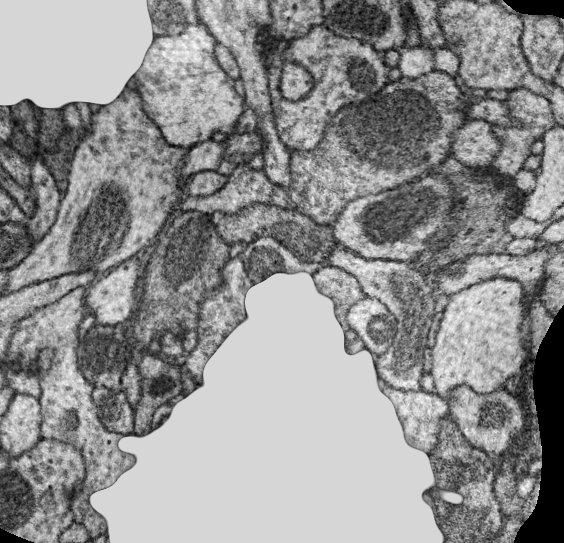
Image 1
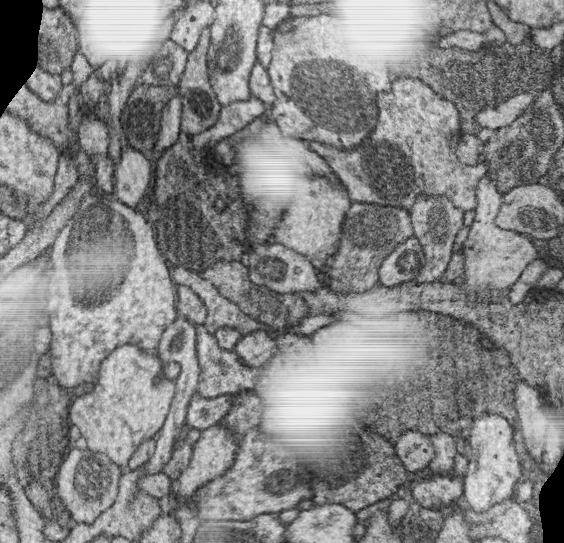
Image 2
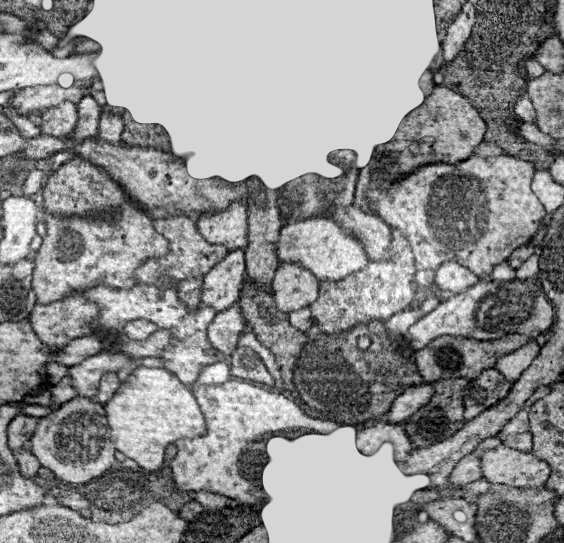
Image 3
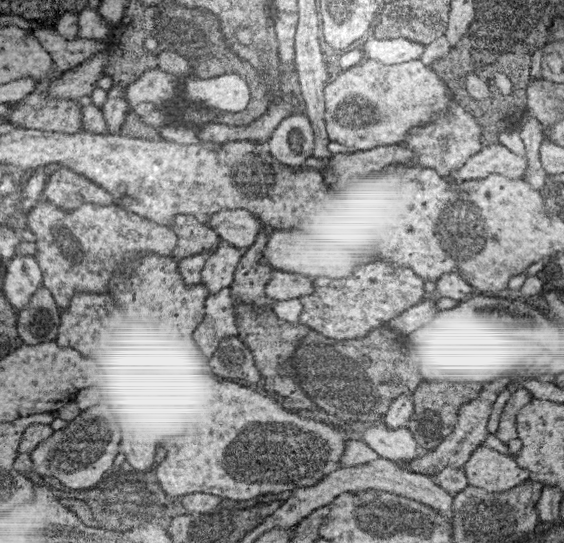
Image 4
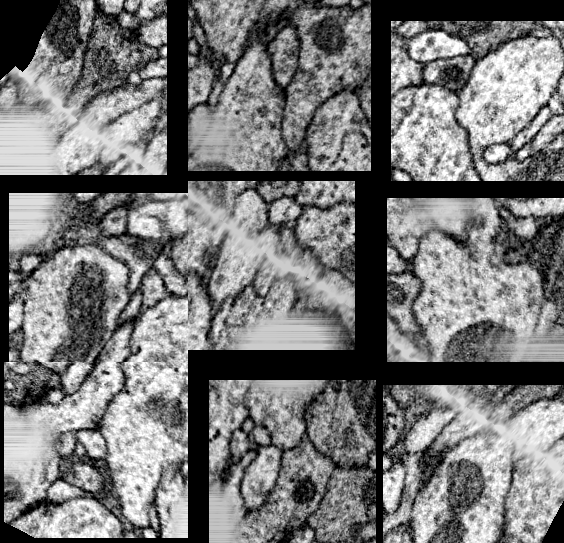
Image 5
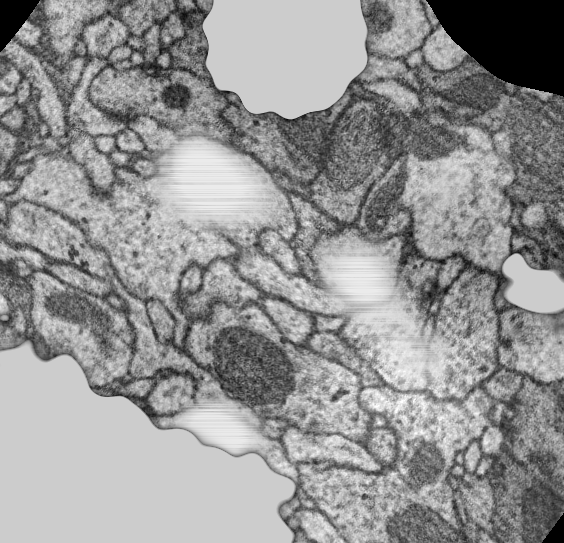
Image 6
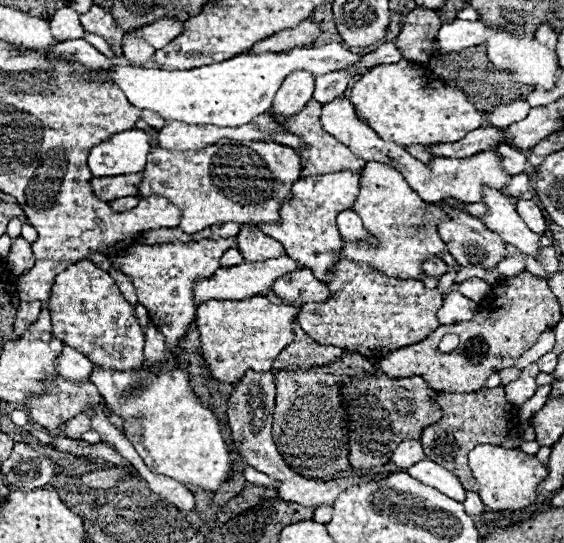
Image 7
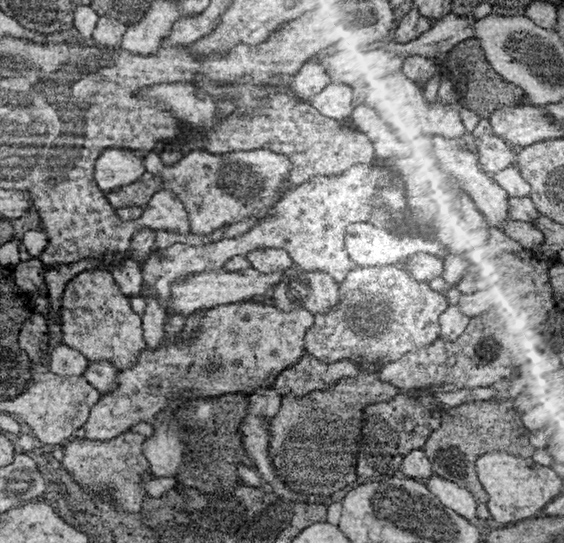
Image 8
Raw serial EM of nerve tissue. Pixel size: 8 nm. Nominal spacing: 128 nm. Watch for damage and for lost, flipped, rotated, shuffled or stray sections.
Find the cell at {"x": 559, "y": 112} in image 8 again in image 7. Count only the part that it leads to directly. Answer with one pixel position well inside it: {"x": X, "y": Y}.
{"x": 540, "y": 124}

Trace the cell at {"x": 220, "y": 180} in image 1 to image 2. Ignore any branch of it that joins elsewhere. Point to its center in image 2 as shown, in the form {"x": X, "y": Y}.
{"x": 190, "y": 306}

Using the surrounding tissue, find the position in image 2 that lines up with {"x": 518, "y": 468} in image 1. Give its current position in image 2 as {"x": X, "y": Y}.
{"x": 561, "y": 189}

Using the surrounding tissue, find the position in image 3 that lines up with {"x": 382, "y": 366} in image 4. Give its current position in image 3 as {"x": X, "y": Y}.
{"x": 384, "y": 374}

